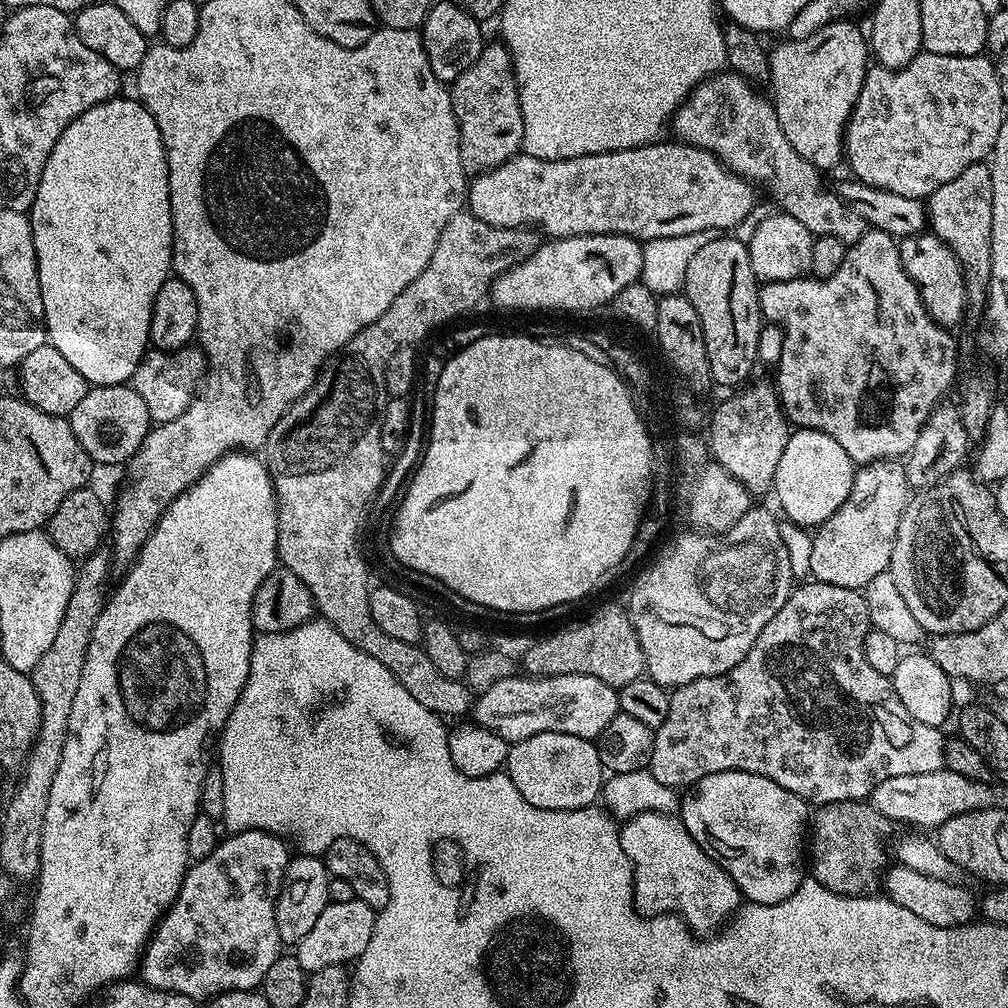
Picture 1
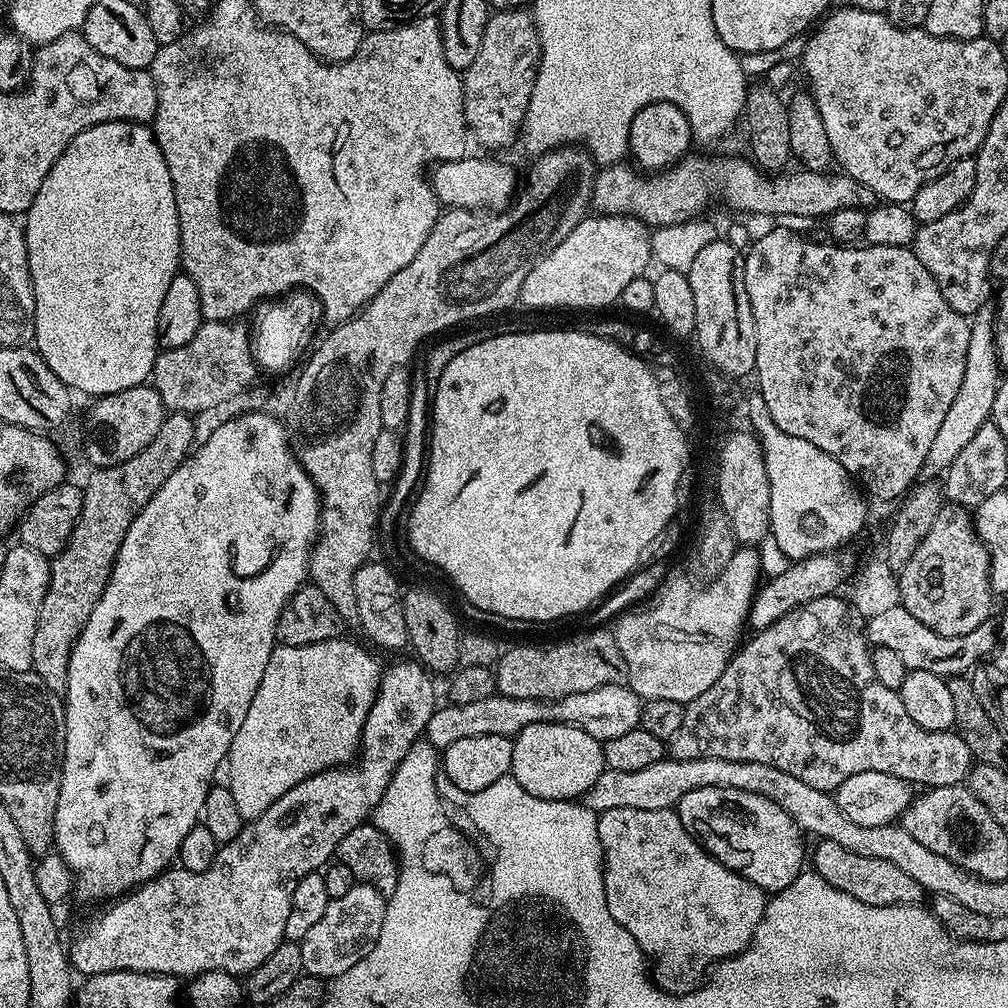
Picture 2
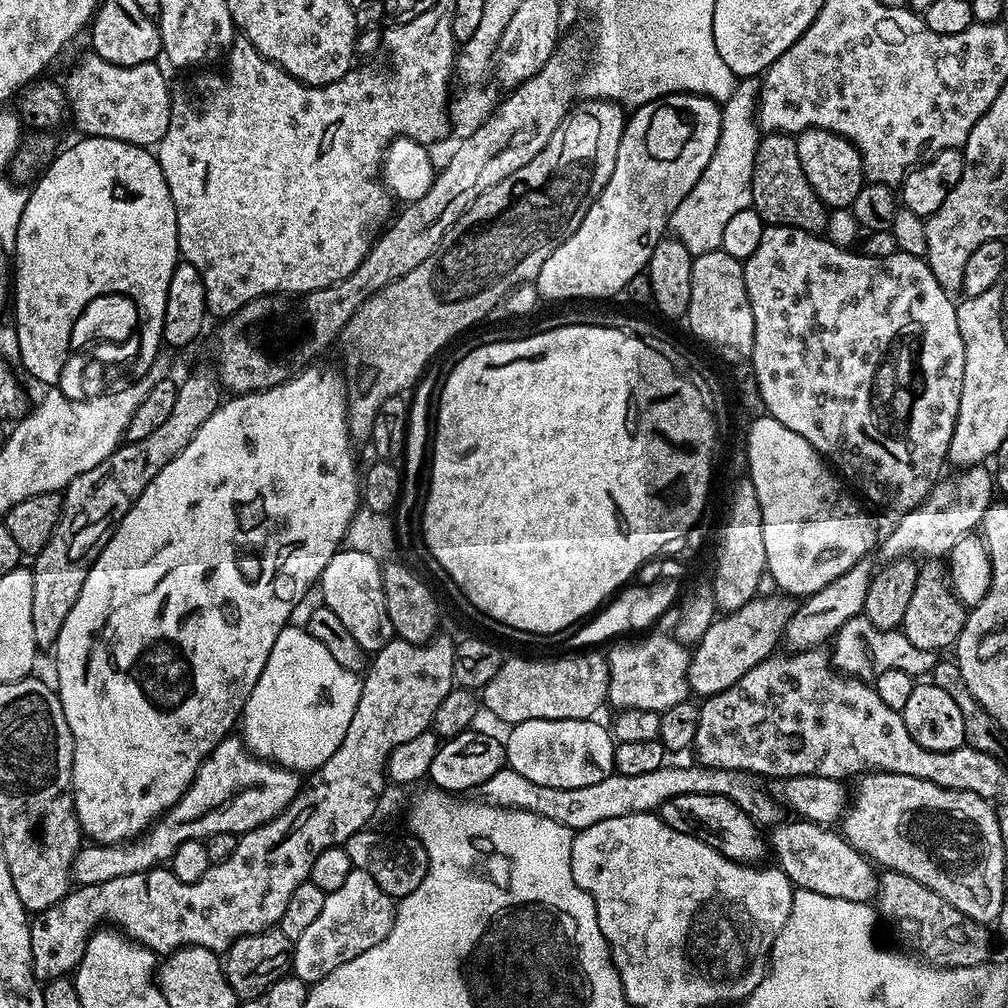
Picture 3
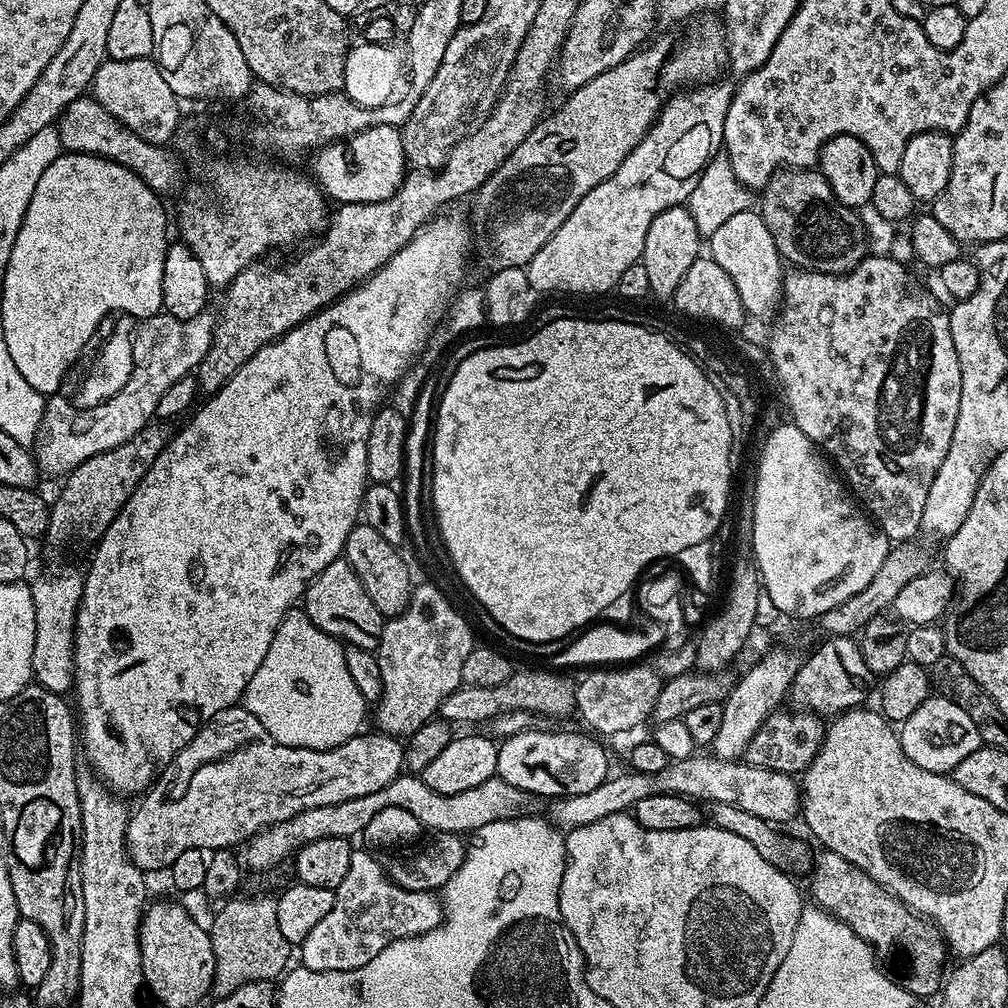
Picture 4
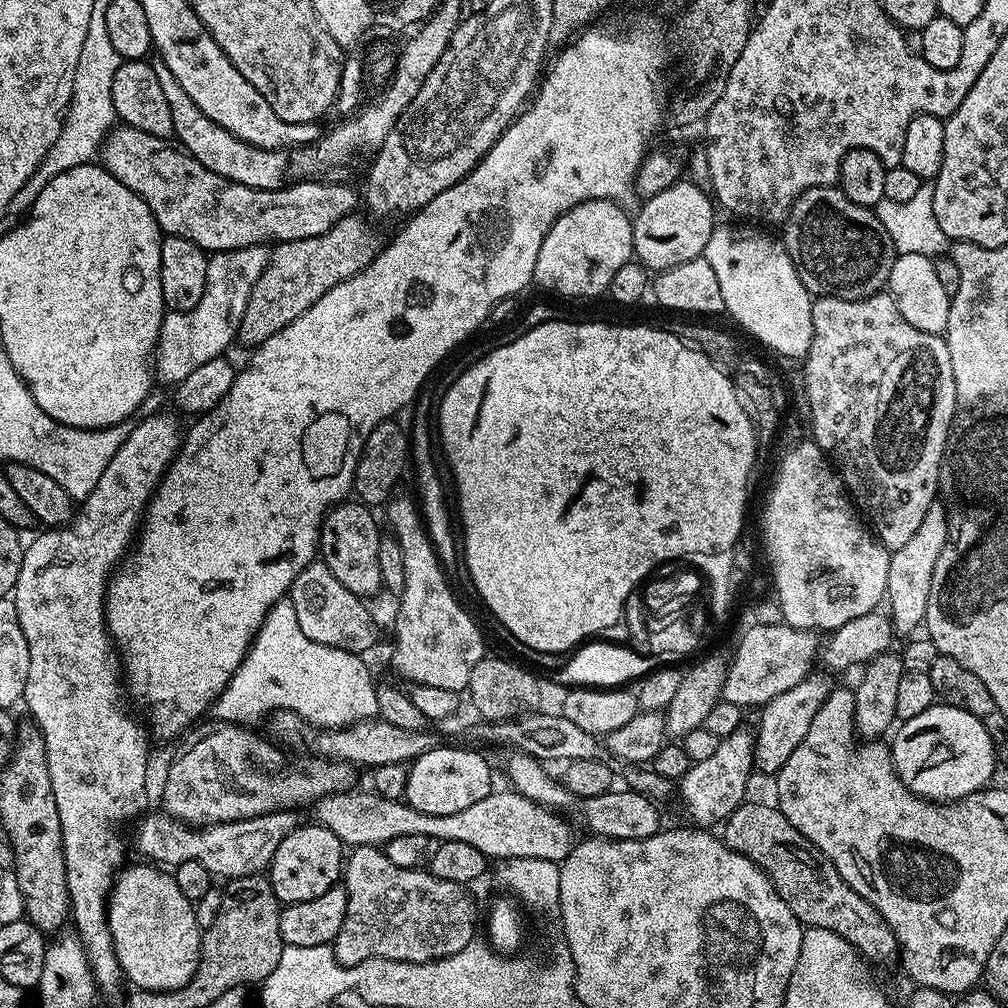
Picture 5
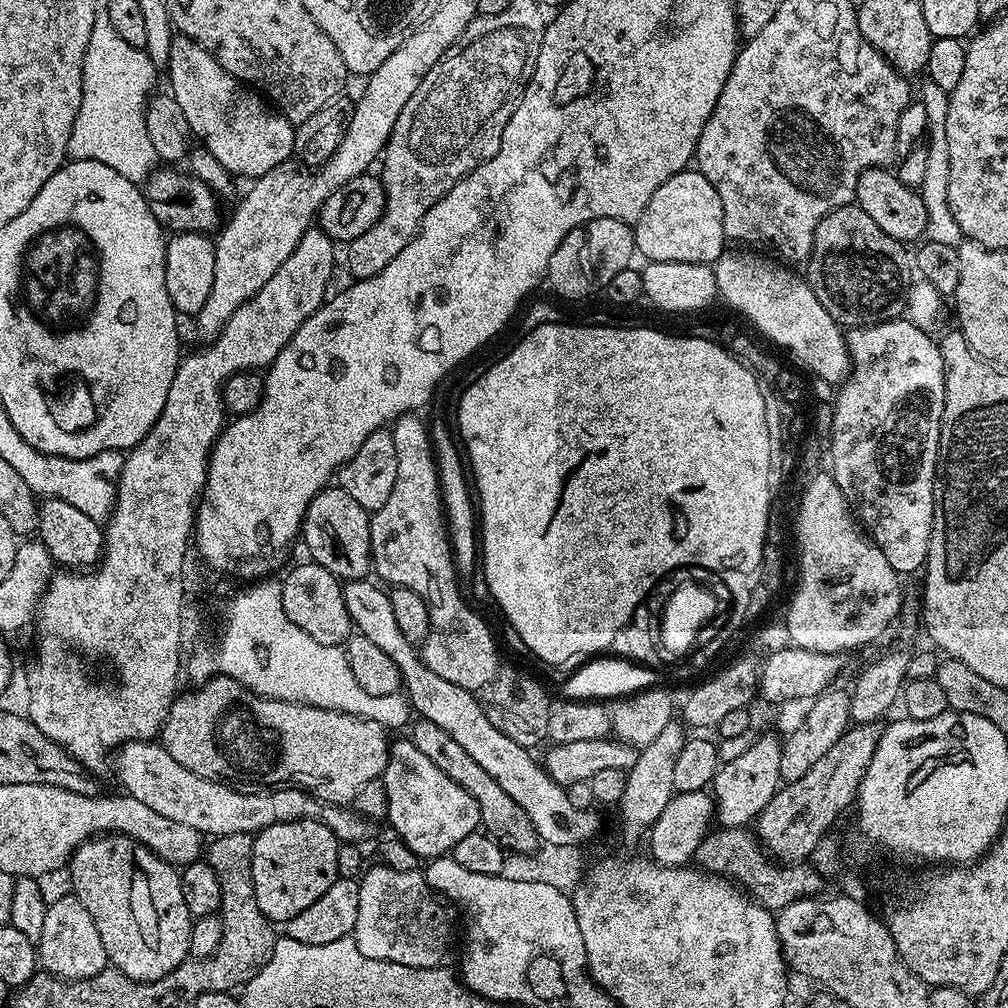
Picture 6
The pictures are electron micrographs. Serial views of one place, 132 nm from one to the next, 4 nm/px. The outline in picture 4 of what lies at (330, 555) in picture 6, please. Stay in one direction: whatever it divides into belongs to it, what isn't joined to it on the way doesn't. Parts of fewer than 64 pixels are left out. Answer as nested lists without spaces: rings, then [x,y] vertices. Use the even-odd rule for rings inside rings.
[[[360,522],[350,530],[342,553],[354,574],[358,574],[366,594],[370,594],[370,602],[374,602],[374,606],[378,606],[378,610],[386,618],[396,616],[404,610],[414,587],[407,562],[396,552],[399,552],[397,545],[386,542],[386,538],[382,538],[382,534],[374,530],[374,526]]]

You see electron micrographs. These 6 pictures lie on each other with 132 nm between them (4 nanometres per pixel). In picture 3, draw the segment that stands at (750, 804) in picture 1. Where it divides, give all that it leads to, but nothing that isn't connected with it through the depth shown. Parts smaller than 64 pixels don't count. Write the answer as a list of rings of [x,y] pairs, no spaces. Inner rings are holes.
[[[686,794],[670,798],[658,809],[658,815],[674,830],[682,830],[691,836],[697,836],[706,846],[714,846],[726,858],[737,860],[740,864],[755,865],[766,856],[766,836],[751,816],[747,816],[732,800],[724,796],[710,794]]]

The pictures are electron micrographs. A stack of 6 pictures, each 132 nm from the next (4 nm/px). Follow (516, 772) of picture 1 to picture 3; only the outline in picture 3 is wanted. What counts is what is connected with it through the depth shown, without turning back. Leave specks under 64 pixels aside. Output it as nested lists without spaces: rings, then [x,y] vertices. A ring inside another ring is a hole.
[[[599,719],[591,720],[531,720],[521,724],[513,724],[507,729],[508,740],[503,741],[507,767],[512,768],[530,782],[538,782],[538,786],[558,786],[573,788],[574,786],[591,786],[593,782],[602,782],[602,778],[613,775],[614,750],[617,741],[613,733],[599,724]]]

